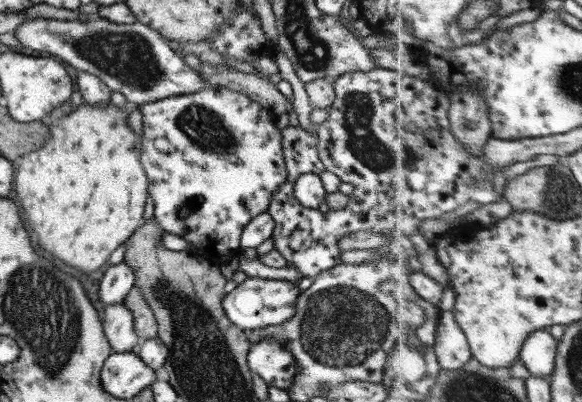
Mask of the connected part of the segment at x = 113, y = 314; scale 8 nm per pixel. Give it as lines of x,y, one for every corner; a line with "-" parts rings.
123,301
105,305
103,313
101,327
111,353
129,352
133,347
139,346
141,338
132,328
133,313

